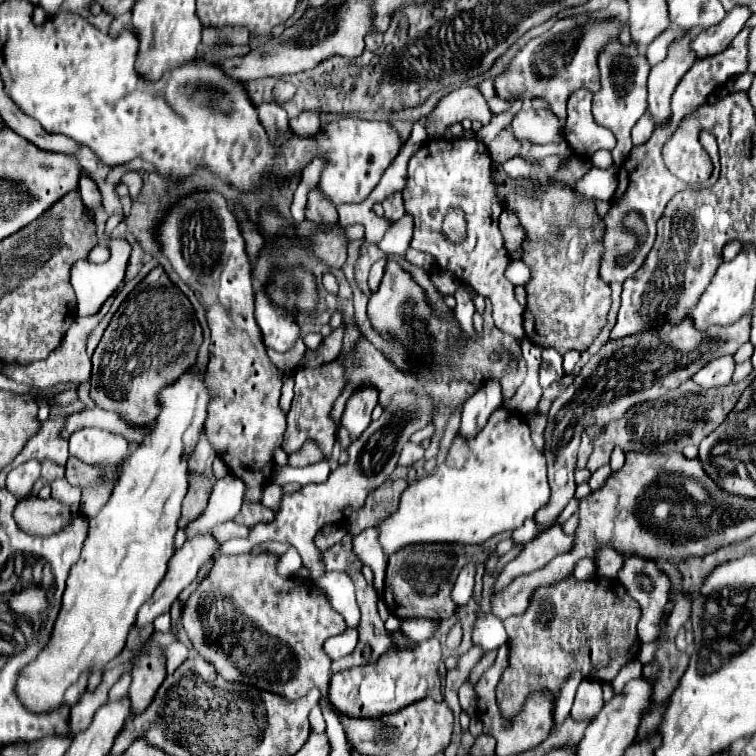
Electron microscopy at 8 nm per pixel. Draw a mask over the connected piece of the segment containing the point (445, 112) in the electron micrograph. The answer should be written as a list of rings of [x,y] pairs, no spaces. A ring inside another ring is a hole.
[[[460,88],[440,98],[436,108],[426,116],[426,132],[430,138],[442,138],[446,128],[464,118],[476,118],[482,124],[488,124],[492,118],[484,96],[476,88]]]

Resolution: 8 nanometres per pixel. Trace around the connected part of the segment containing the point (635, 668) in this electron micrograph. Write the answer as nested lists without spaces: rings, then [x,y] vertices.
[[[632,660],[632,662],[628,662],[626,666],[622,666],[622,670],[618,672],[618,676],[612,680],[614,692],[616,692],[616,694],[622,692],[624,684],[626,684],[628,680],[638,678],[638,676],[642,676],[642,664],[640,664],[640,660]]]

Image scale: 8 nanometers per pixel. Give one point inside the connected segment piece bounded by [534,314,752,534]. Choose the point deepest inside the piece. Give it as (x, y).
(634, 369)

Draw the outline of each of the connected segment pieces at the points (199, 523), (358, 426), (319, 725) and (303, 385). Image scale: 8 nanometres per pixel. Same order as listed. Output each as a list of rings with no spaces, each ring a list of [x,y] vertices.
[[[232,474],[220,478],[210,494],[204,514],[188,524],[186,538],[192,538],[198,532],[210,532],[216,524],[234,520],[234,516],[240,512],[242,506],[242,494],[244,494],[244,484],[238,478],[234,478]]]
[[[364,386],[356,390],[350,400],[346,402],[346,410],[342,414],[342,426],[348,430],[350,440],[356,440],[368,426],[370,426],[370,414],[378,402],[378,392],[370,386]]]
[[[316,706],[316,708],[312,708],[312,712],[310,712],[308,720],[310,720],[310,728],[312,728],[312,732],[322,734],[322,732],[326,730],[326,724],[324,724],[324,718],[322,718],[322,712],[320,712],[320,708],[318,708],[318,706]]]
[[[340,358],[320,366],[320,368],[300,368],[294,376],[294,404],[286,414],[287,428],[284,434],[282,448],[286,454],[294,454],[302,448],[306,440],[314,440],[320,444],[326,456],[330,456],[332,446],[336,442],[336,426],[330,420],[330,410],[346,386],[344,364]]]

